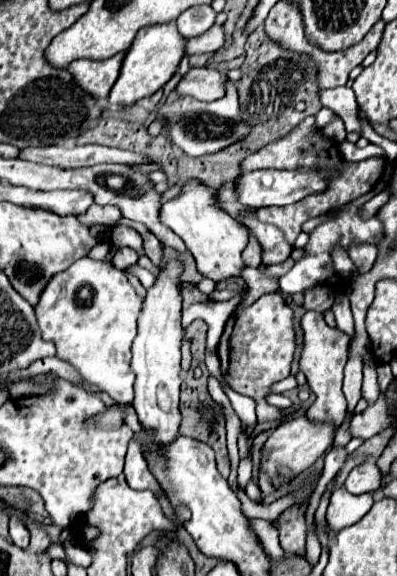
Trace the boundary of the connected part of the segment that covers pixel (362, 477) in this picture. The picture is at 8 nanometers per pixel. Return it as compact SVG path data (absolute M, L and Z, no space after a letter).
M363 462L361 466L355 466L345 480L345 488L351 494L375 492L379 486L381 486L381 472L375 464L369 464L369 462Z

